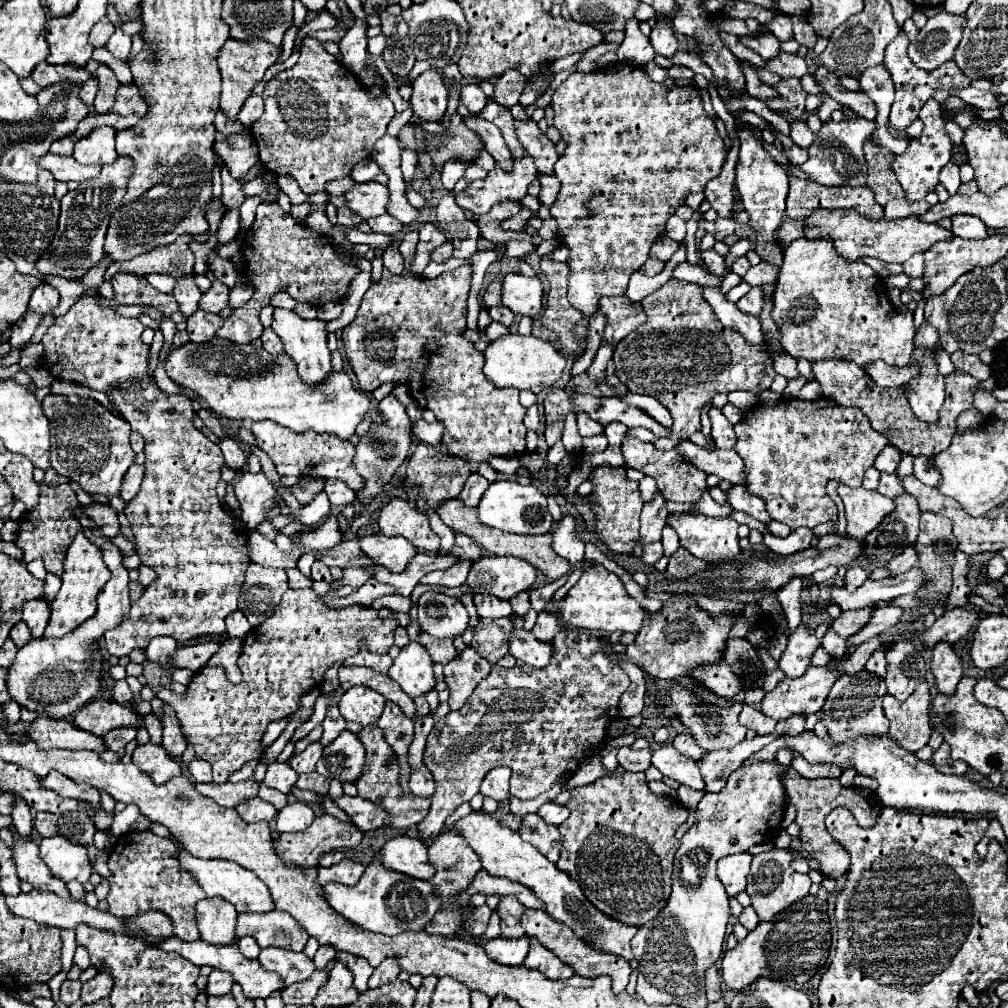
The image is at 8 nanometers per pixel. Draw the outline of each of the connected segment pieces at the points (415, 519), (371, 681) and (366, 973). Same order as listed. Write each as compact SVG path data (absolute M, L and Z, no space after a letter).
M391 499L391 501L381 509L381 513L379 513L379 529L381 529L381 533L387 535L387 537L397 537L397 535L401 535L401 537L409 539L409 541L413 543L413 547L417 547L419 551L439 551L439 537L431 531L427 517L425 517L421 511L417 511L417 509L413 507L413 503L405 501L405 499Z
M341 667L339 681L345 691L353 685L365 685L373 691L379 691L387 701L393 701L395 705L399 705L407 717L411 717L413 721L417 719L413 699L409 695L405 695L405 691L401 691L401 687L397 685L397 681L393 681L385 673L379 673L371 667Z
M339 953L337 959L343 961L343 963L351 969L351 973L353 973L353 977L355 977L355 987L357 987L357 991L359 991L359 993L367 991L367 981L369 981L369 977L371 977L371 973L373 973L373 967L369 965L369 961L361 959L361 957L357 957L357 955L349 955L349 953Z

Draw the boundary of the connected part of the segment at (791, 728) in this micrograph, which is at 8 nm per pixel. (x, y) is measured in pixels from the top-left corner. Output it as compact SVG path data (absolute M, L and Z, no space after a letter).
M793 715L789 719L777 722L773 737L783 733L801 733L801 731L805 731L805 715Z

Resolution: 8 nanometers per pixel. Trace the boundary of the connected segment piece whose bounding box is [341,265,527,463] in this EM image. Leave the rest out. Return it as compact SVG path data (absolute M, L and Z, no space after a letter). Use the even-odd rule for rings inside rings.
M461 265L459 269L455 271L449 271L449 273L443 273L435 279L421 279L413 273L403 273L403 275L391 275L391 273L383 273L381 281L377 285L371 285L369 291L365 293L361 305L359 305L359 311L357 311L357 319L353 323L349 323L345 329L343 329L343 343L345 343L345 351L347 351L347 359L357 375L357 381L359 381L359 387L367 393L375 391L379 385L383 383L405 383L411 391L411 395L415 397L417 405L423 407L423 409L431 409L435 413L435 417L439 421L445 423L445 435L443 435L443 443L447 447L447 451L455 457L461 457L461 459L467 459L467 461L473 461L473 463L481 463L481 461L489 461L491 457L521 457L525 455L525 425L523 425L523 417L527 413L527 409L519 403L519 391L513 391L513 389L497 389L493 387L493 383L489 383L483 375L483 363L485 363L485 357L483 353L479 353L471 341L463 339L461 333L465 331L465 321L467 321L467 297L469 297L469 291L471 291L471 279L473 279L473 271L471 271L471 265ZM429 337L437 337L441 339L441 347L435 351L435 353L427 353L425 349L425 343ZM391 349L401 349L397 351L395 355L391 355Z

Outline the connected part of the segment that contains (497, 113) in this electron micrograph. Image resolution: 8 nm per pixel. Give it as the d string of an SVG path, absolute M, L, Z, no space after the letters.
M489 101L487 103L487 107L479 113L479 117L481 119L485 119L485 121L489 121L489 123L493 123L493 125L497 125L499 129L501 129L501 133L503 133L503 139L505 139L505 143L511 147L515 147L515 145L521 145L521 143L517 143L517 135L515 135L515 131L513 131L513 117L511 117L511 113L507 111L507 107L503 107L503 105L499 105L499 103L495 103L495 101Z

